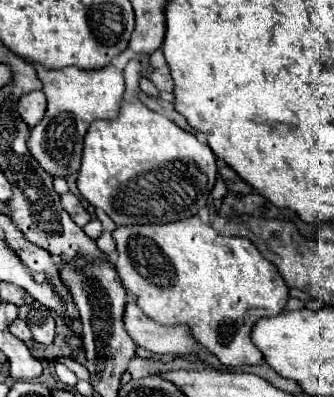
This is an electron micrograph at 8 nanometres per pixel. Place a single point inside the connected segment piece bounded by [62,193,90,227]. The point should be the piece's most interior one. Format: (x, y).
(70, 202)

